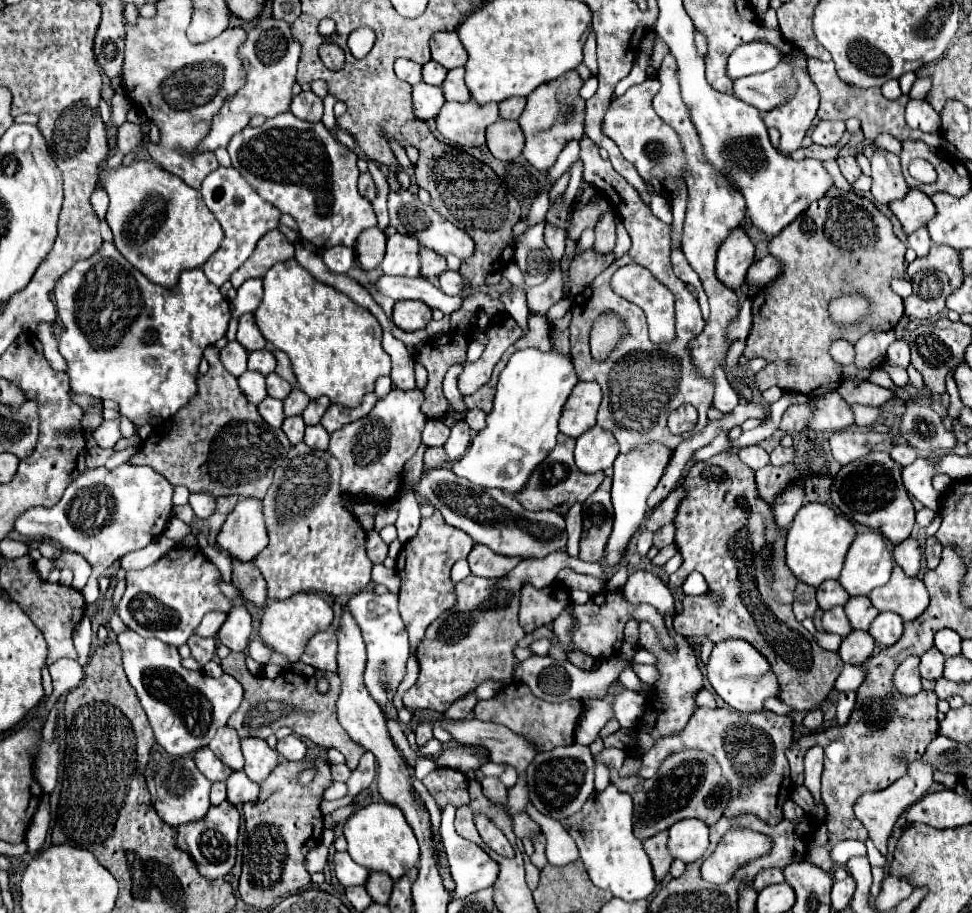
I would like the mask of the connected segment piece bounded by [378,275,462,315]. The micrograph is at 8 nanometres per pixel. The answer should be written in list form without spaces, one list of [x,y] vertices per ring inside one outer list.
[[[382,275],[382,279],[378,281],[378,289],[384,295],[392,297],[394,301],[402,301],[402,299],[424,301],[430,309],[440,309],[444,315],[452,315],[462,305],[462,297],[444,295],[438,287],[434,287],[428,279],[420,275],[418,277]]]

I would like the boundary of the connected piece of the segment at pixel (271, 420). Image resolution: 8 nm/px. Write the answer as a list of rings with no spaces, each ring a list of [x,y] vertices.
[[[266,397],[260,405],[258,405],[258,413],[262,415],[262,419],[272,425],[272,427],[280,427],[284,421],[284,413],[282,413],[282,401],[274,399],[274,397]]]

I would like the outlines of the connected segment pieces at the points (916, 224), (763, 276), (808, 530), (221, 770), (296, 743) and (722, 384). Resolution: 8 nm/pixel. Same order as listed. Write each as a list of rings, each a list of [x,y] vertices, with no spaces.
[[[910,189],[904,199],[890,203],[890,209],[900,219],[906,235],[912,235],[920,227],[926,227],[928,221],[936,215],[936,205],[932,199],[918,189]]]
[[[766,255],[764,259],[760,261],[754,261],[752,267],[748,269],[748,275],[746,275],[746,283],[754,283],[758,287],[764,287],[766,283],[770,283],[776,275],[780,273],[780,263],[772,257],[772,255]]]
[[[806,503],[796,513],[792,521],[792,529],[788,529],[786,537],[786,565],[794,573],[794,577],[806,585],[818,587],[826,579],[838,579],[842,571],[842,563],[846,551],[856,535],[854,525],[832,507],[822,503]]]
[[[208,747],[198,749],[194,753],[194,761],[196,761],[196,767],[202,771],[202,775],[208,777],[210,781],[226,781],[228,775],[232,773]]]
[[[288,735],[280,739],[276,745],[276,751],[282,753],[288,761],[302,761],[306,757],[306,745],[296,735]]]
[[[720,365],[714,367],[714,387],[716,387],[714,407],[718,411],[722,411],[722,413],[730,413],[738,405],[738,395],[730,387],[730,383],[726,379],[726,373],[724,373],[724,369]]]

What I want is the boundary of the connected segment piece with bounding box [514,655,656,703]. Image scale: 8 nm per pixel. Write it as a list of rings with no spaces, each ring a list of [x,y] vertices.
[[[530,657],[522,663],[518,663],[516,667],[516,681],[526,681],[526,685],[532,689],[532,693],[544,701],[550,701],[550,703],[560,703],[560,701],[566,701],[566,699],[594,699],[594,697],[604,697],[606,695],[606,689],[612,685],[614,679],[618,679],[620,671],[626,667],[626,665],[632,665],[632,669],[640,681],[652,685],[656,681],[656,671],[652,669],[652,665],[647,664],[634,664],[632,661],[624,661],[620,657],[610,657],[606,661],[600,663],[600,669],[594,669],[594,671],[584,671],[576,665],[572,665],[570,661],[556,661],[552,657]]]

